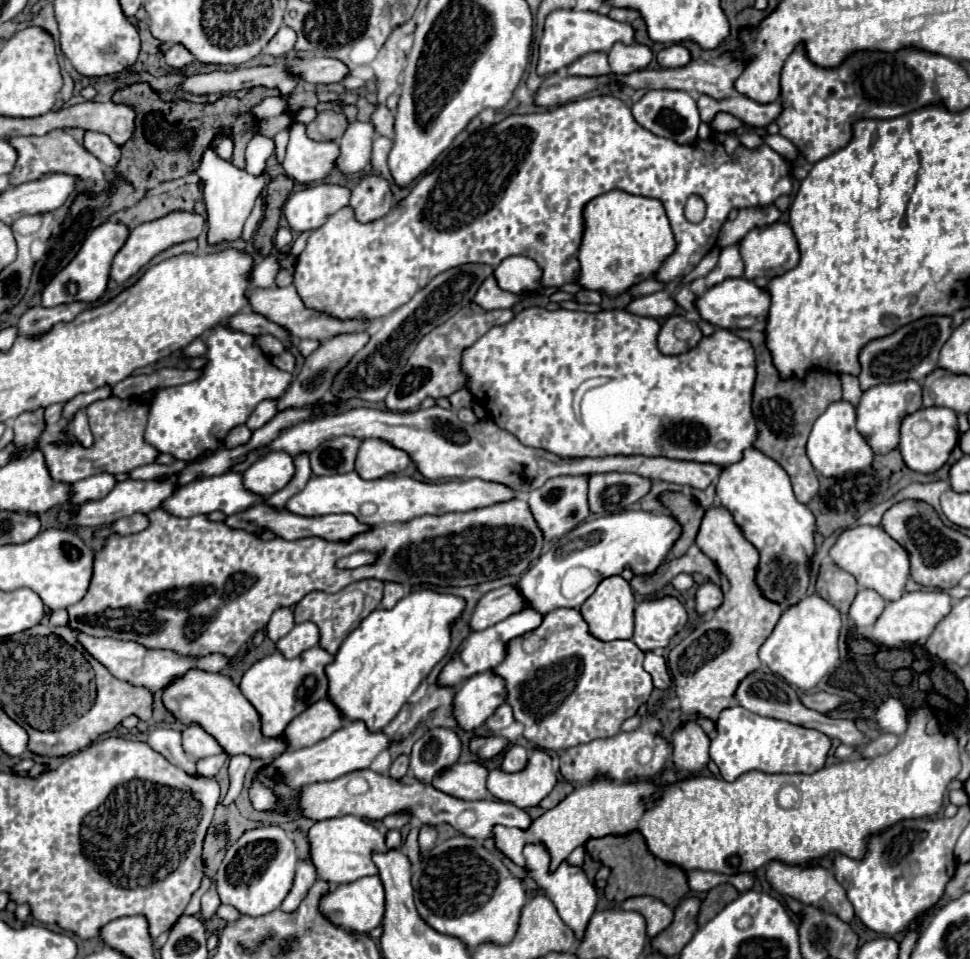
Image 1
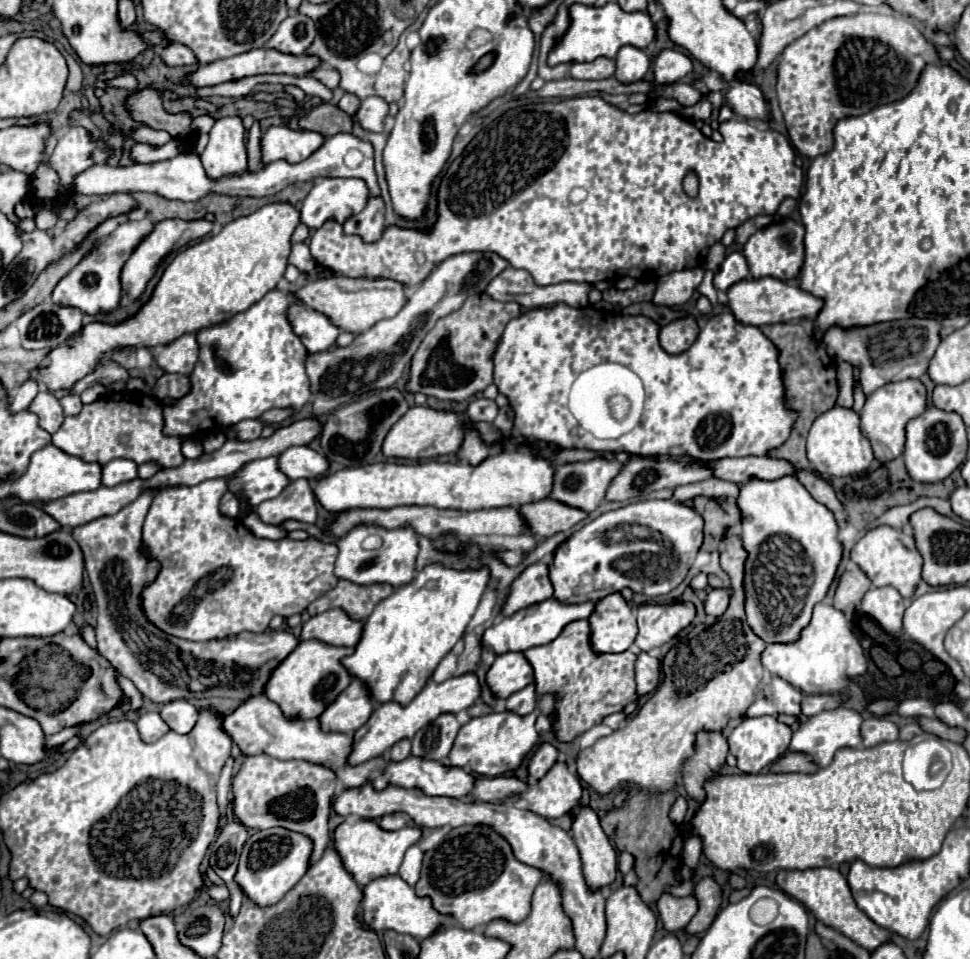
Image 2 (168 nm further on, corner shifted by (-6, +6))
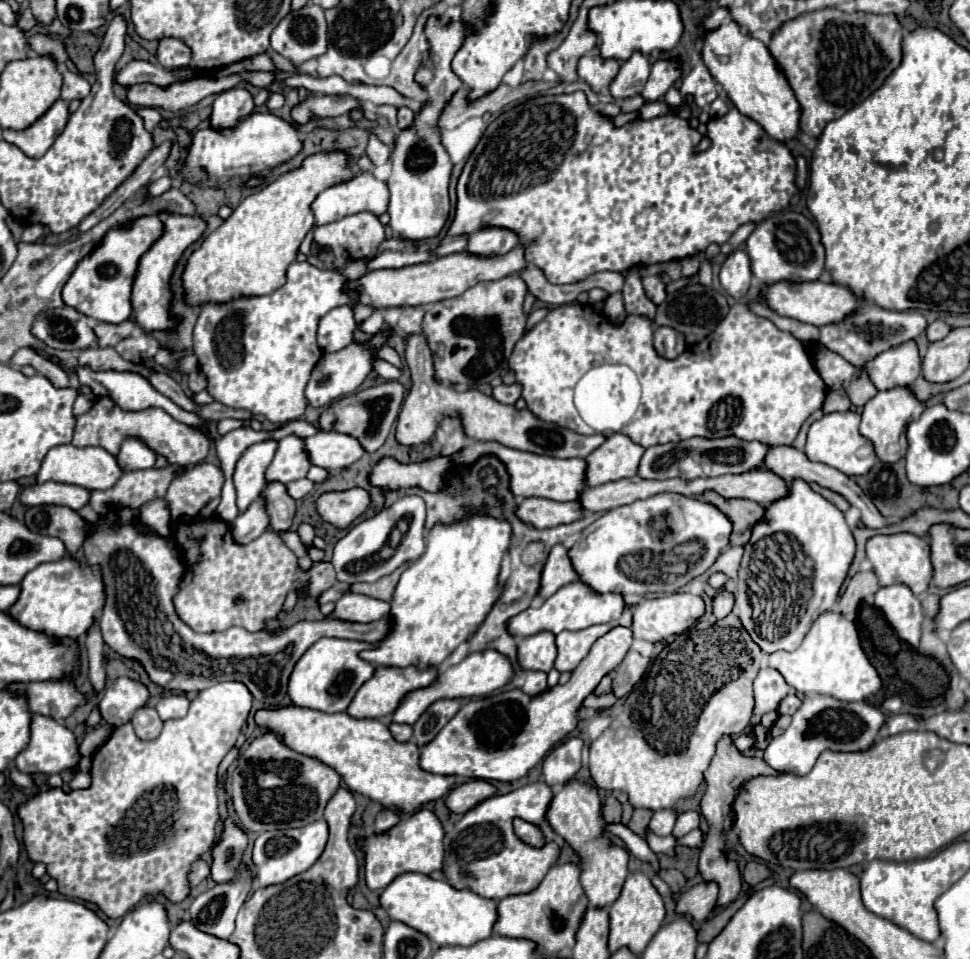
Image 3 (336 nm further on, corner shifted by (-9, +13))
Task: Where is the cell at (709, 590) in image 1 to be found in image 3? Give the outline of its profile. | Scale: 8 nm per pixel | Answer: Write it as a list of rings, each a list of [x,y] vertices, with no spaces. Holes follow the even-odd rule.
[[[721,591],[715,599],[713,599],[713,615],[717,617],[717,619],[723,619],[723,617],[727,617],[729,613],[731,613],[731,609],[733,609],[733,595],[729,593],[729,591]]]

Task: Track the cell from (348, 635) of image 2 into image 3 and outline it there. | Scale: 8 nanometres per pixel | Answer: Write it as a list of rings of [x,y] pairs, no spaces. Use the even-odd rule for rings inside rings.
[[[349,593],[335,603],[333,615],[343,621],[369,623],[369,621],[377,621],[377,617],[385,617],[385,613],[389,613],[389,609],[391,609],[391,605],[387,601],[359,595],[359,593]]]

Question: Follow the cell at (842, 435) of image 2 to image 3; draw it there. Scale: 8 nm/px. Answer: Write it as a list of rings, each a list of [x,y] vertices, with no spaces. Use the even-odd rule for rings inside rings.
[[[843,411],[843,413],[829,413],[823,415],[819,421],[815,421],[809,427],[807,433],[807,445],[805,445],[805,455],[809,461],[819,461],[829,467],[839,469],[845,475],[865,475],[871,471],[875,465],[877,457],[873,451],[873,443],[865,437],[861,437],[857,425],[861,421],[861,415],[855,411]]]

